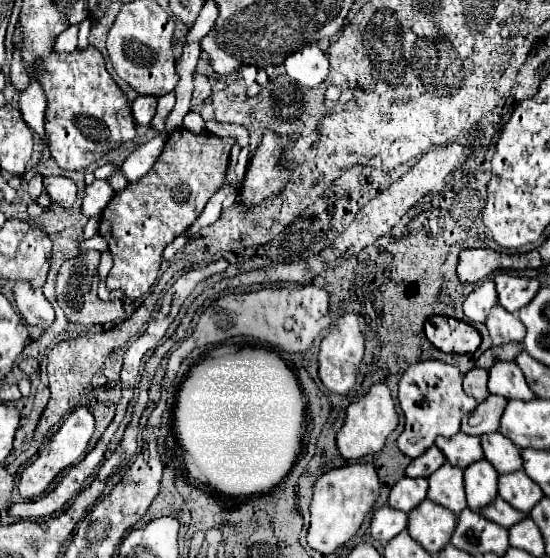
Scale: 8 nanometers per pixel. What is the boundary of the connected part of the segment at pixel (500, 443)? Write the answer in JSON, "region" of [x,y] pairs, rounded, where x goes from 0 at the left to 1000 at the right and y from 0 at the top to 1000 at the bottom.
{"region":[[[913,776],[876,780],[876,805],[880,823],[891,826],[905,848],[927,848],[949,841],[945,805]]]}

